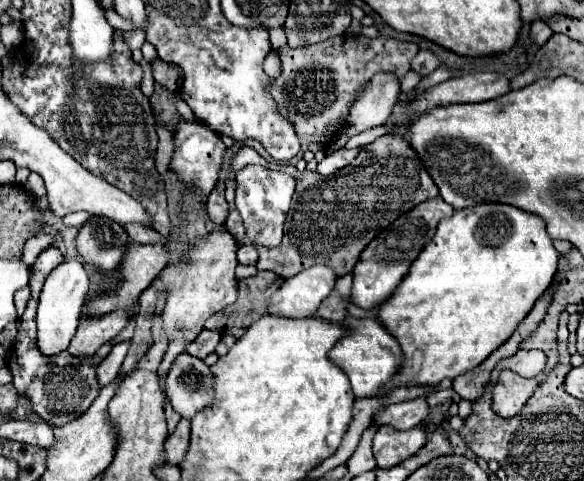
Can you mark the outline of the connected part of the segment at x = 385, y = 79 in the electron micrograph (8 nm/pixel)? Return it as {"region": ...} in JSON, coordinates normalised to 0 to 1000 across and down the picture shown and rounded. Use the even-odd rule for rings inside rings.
{"region":[[[644,152],[616,202],[606,210],[596,239],[596,264],[582,272],[568,310],[582,310],[599,285],[627,268],[651,264],[668,243],[685,193],[688,185],[678,152]]]}

